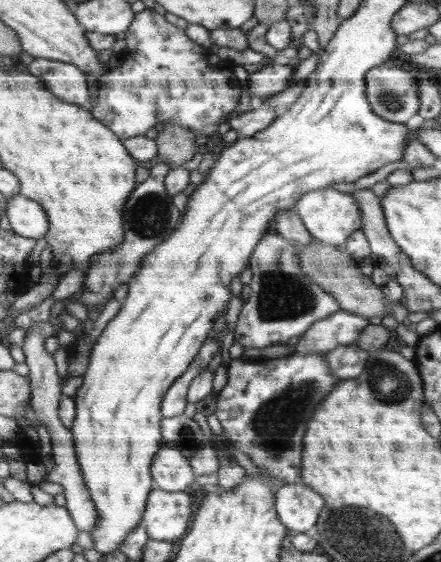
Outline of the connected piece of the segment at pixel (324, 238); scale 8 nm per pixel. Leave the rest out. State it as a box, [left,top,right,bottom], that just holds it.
[295,187,362,248]

